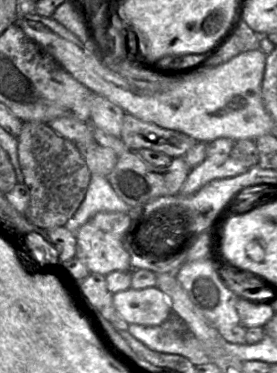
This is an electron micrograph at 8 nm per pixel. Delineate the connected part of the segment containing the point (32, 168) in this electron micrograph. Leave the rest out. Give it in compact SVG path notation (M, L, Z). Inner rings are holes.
M23 122L18 141L18 160L29 188L30 201L24 215L35 226L50 230L65 226L83 201L91 172L75 143L59 135L47 123Z

